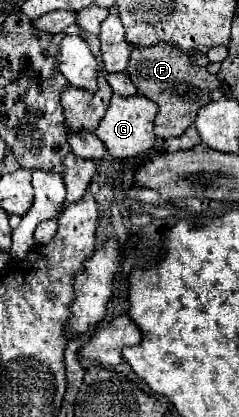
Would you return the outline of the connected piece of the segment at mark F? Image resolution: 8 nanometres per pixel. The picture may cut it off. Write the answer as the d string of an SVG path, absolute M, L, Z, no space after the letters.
M156 44L152 48L134 48L130 54L130 64L126 68L130 80L138 92L158 104L158 114L154 120L154 132L158 138L182 136L184 130L194 122L196 110L210 102L210 90L218 88L216 76L206 72L206 68L194 66L180 48L172 44Z

